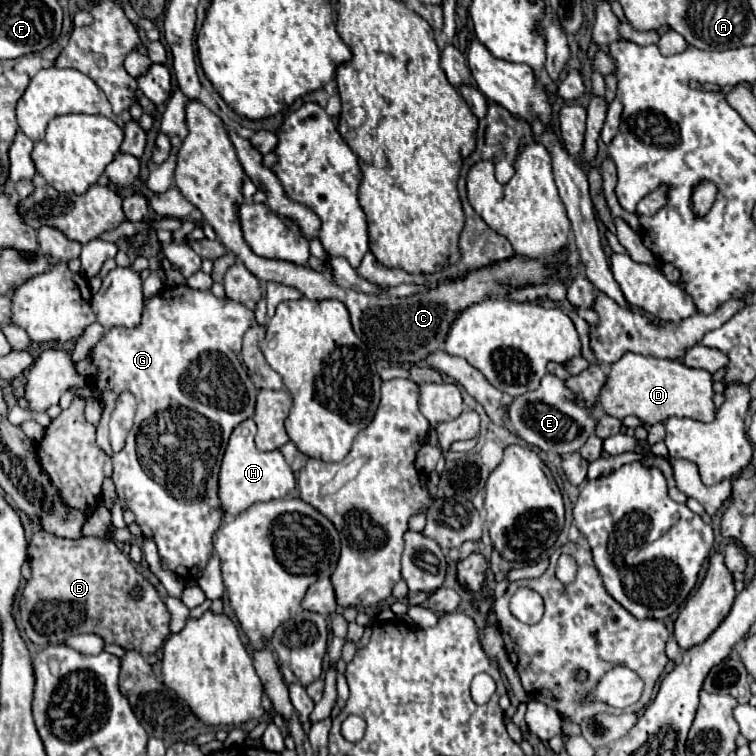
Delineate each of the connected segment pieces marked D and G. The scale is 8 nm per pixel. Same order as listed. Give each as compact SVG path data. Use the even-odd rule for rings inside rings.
M627 352L621 360L611 364L607 380L597 396L597 404L613 418L623 420L625 416L637 416L643 424L649 426L671 416L709 422L715 416L713 394L713 380L705 370L687 368L679 360L661 360Z
M171 286L145 300L143 320L137 328L111 328L91 350L93 364L97 366L95 376L91 376L91 386L95 382L103 404L103 414L97 424L97 444L105 452L111 450L107 422L113 412L115 398L123 390L133 392L137 398L137 414L129 440L121 452L111 452L111 480L115 484L117 498L123 498L127 508L135 514L145 538L153 542L157 538L155 544L165 568L183 580L197 580L213 552L211 538L221 524L221 506L217 500L221 458L233 428L255 412L257 388L241 358L243 334L253 324L255 314L243 304L229 298L215 298L211 290Z

